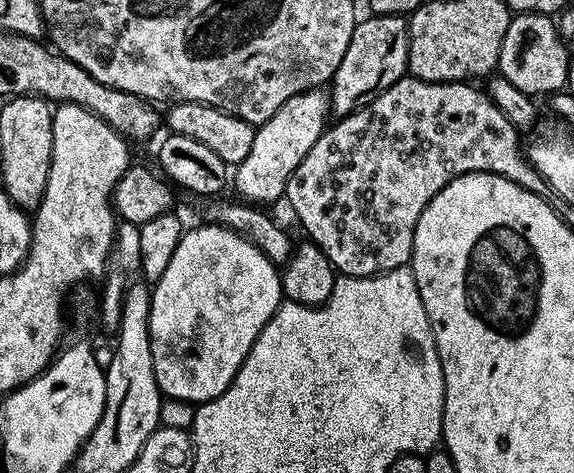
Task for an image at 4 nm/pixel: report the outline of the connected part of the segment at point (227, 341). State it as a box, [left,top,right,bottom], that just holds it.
[150,223,283,406]

